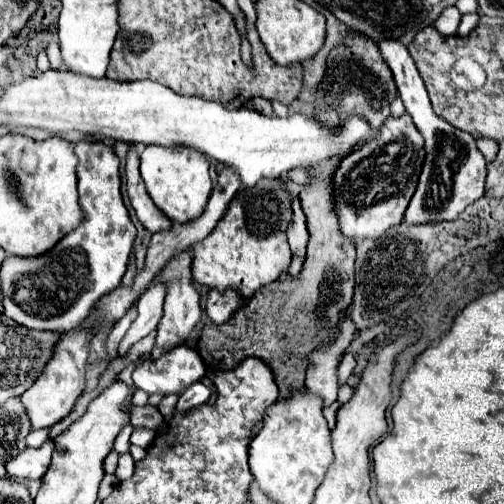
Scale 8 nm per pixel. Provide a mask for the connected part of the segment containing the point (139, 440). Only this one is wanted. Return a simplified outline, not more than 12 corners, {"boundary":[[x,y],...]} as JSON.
{"boundary":[[134,429],[132,445],[148,449],[152,431]]}

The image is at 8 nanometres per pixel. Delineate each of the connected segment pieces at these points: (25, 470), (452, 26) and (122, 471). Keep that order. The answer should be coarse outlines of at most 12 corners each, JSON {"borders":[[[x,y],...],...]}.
{"borders":[[[52,439],[24,449],[6,463],[8,475],[42,479],[50,465]],[[456,7],[442,11],[434,23],[442,35],[454,35],[460,25]],[[130,453],[120,455],[118,481],[130,479],[134,459]]]}

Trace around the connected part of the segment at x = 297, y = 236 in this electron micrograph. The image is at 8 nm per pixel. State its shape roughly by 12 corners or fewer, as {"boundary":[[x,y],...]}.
{"boundary":[[298,195],[292,199],[292,223],[288,225],[288,245],[292,265],[288,273],[296,277],[306,259],[310,239],[306,217]]}

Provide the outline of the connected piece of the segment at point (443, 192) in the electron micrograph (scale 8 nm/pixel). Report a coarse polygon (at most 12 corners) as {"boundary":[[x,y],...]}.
{"boundary":[[378,43],[424,137],[404,223],[456,219],[484,195],[488,161],[438,117],[408,53]]}

